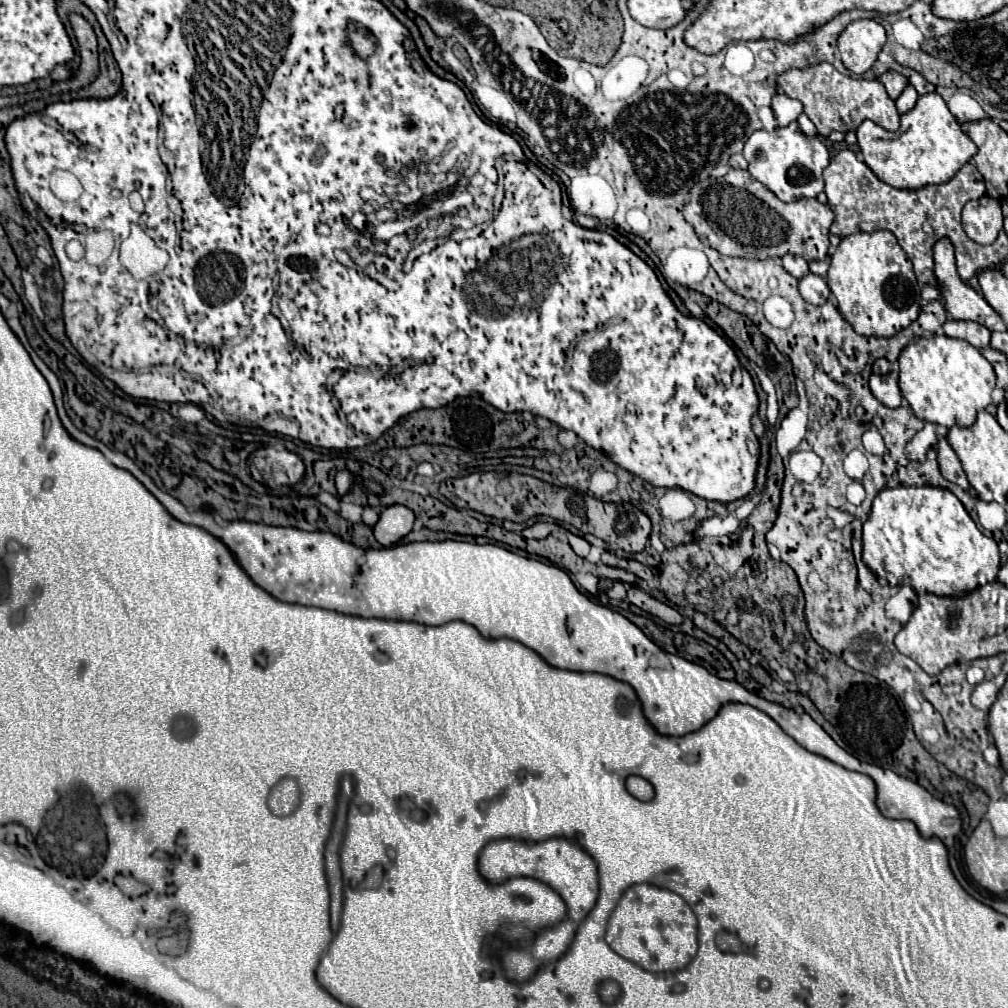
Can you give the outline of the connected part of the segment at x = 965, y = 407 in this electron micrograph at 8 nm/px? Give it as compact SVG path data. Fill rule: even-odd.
M933 335L907 345L899 355L899 387L919 419L945 427L969 427L975 423L977 411L991 403L995 371L979 349L967 341Z

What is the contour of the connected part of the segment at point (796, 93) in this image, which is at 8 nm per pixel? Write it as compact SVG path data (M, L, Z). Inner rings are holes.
M823 61L805 69L785 71L777 79L777 85L785 95L799 99L805 105L805 115L815 123L821 137L827 137L831 131L855 131L865 119L879 123L887 131L899 129L899 113L895 101L887 95L879 79L855 79L839 73L831 63Z

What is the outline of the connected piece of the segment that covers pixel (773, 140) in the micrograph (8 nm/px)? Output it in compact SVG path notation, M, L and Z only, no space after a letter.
M797 121L773 131L755 131L743 149L749 163L749 173L761 181L781 201L795 201L801 197L817 197L823 191L823 169L829 165L829 151L819 137L805 135Z

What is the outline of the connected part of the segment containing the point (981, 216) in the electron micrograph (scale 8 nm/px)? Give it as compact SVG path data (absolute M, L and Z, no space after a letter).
M983 195L963 207L963 229L975 243L989 245L1003 229L1003 213L997 199Z

